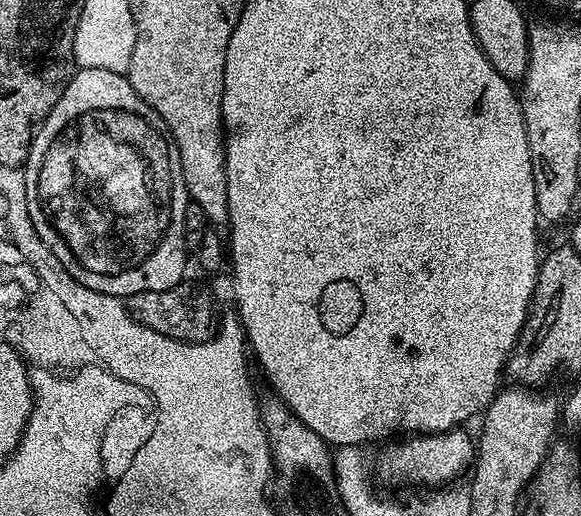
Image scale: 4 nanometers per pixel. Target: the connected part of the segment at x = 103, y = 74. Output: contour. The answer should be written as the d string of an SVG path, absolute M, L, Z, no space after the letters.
M78 68L76 72L68 78L67 84L62 88L61 98L57 100L55 107L41 122L37 132L33 134L32 156L34 158L41 157L41 166L37 169L36 204L37 201L41 204L46 219L53 224L53 229L61 236L62 243L73 252L74 259L89 272L80 274L79 277L79 280L87 287L122 299L128 299L139 291L174 289L176 285L182 284L186 280L185 259L187 259L187 252L184 239L184 213L187 211L190 199L185 186L179 151L173 141L173 136L169 134L169 129L163 123L161 116L133 90L128 76L112 73L106 69Z

